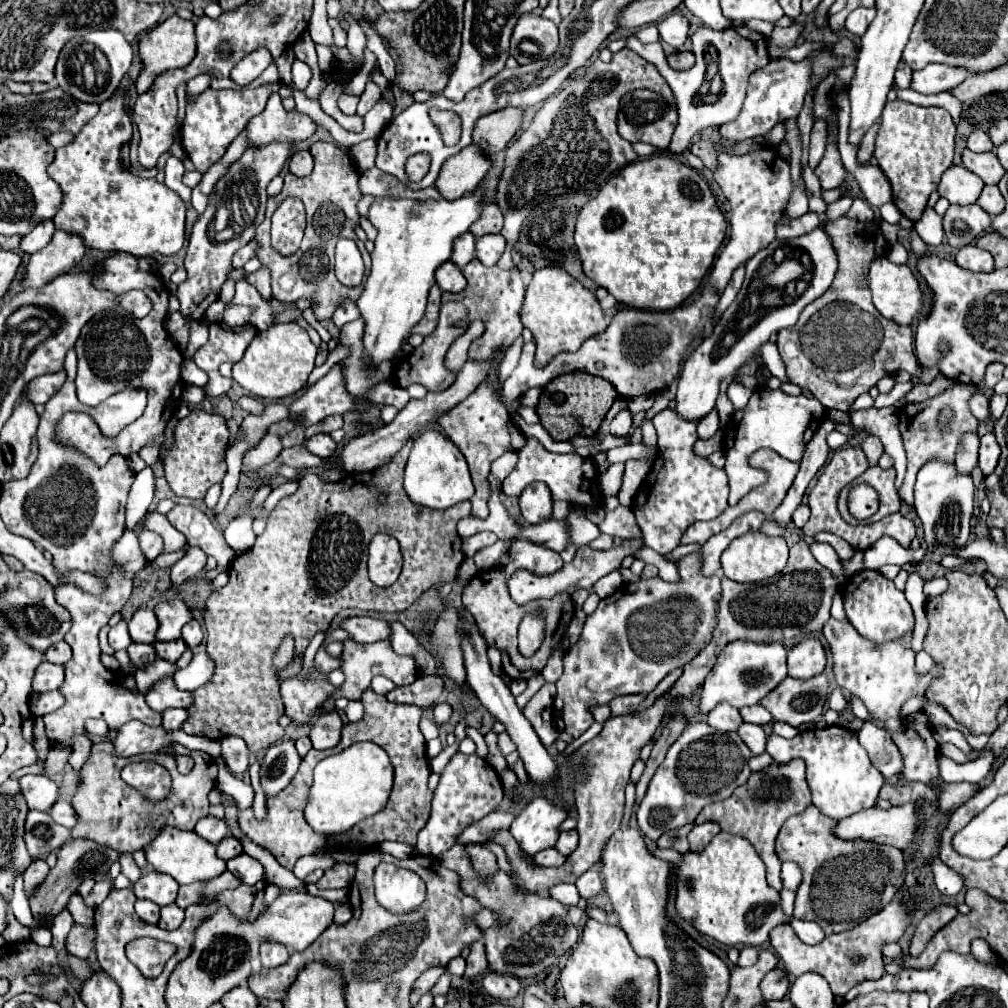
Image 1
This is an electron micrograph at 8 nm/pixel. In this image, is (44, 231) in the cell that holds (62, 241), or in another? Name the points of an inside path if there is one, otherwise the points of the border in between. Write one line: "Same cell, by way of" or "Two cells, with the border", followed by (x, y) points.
Two cells, with the border (31, 255), (47, 246), (51, 238), (53, 238), (56, 229)

